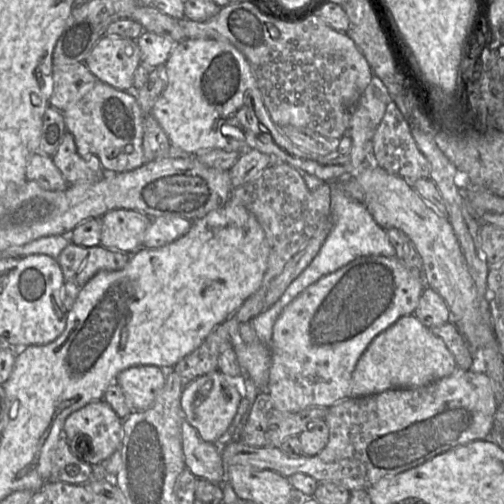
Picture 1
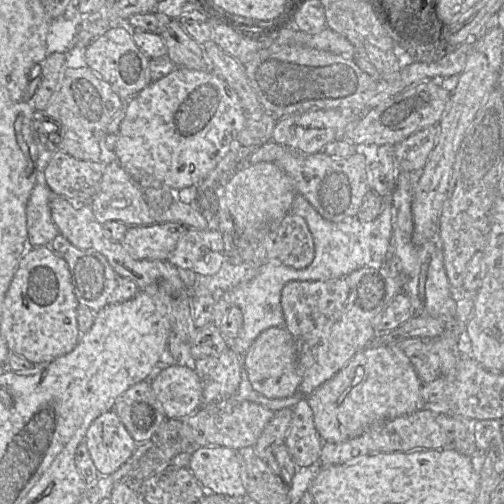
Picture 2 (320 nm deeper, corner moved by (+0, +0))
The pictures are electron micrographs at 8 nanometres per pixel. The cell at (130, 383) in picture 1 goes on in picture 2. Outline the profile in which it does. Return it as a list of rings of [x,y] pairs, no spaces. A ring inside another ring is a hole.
[[[164,364],[149,381],[167,418],[187,418],[203,405],[203,378],[191,364]]]

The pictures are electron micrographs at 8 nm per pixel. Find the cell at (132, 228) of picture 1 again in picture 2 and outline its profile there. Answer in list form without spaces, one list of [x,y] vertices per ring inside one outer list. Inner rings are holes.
[[[174,222],[130,226],[122,243],[134,258],[167,260],[186,230],[187,227]]]

